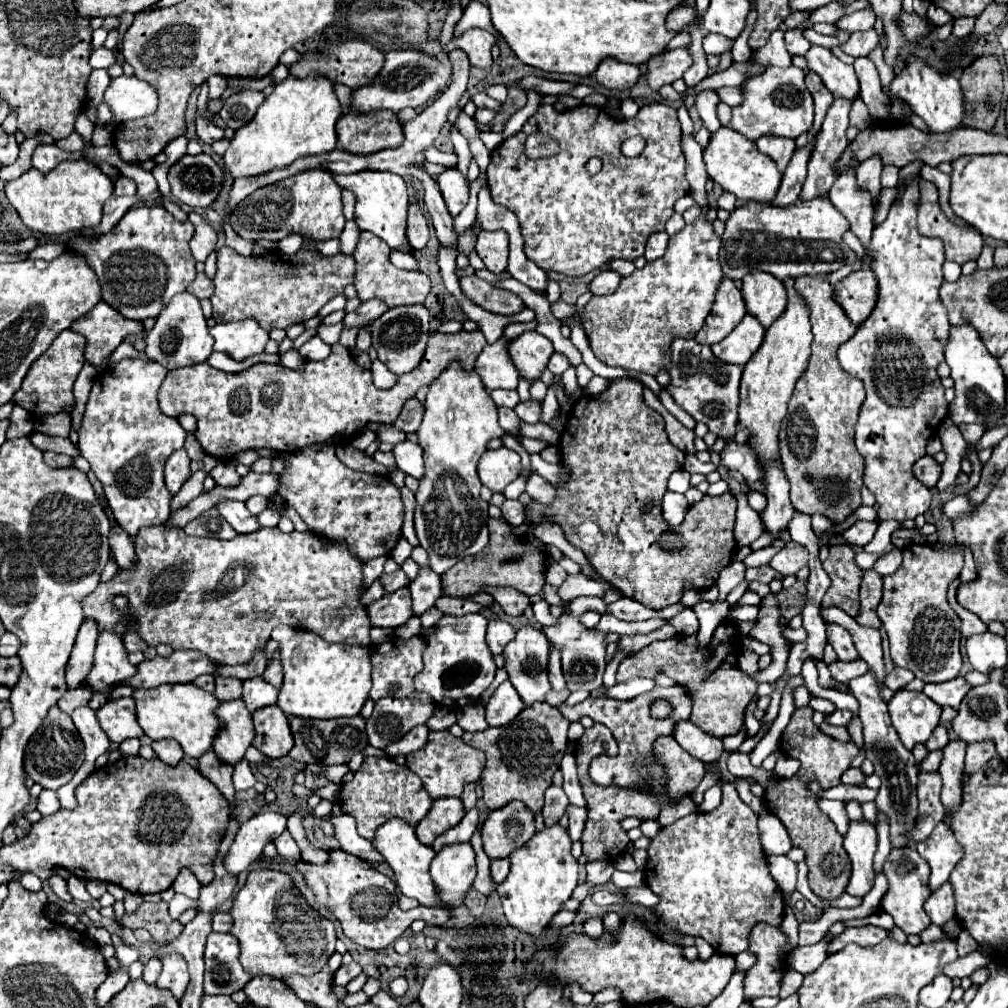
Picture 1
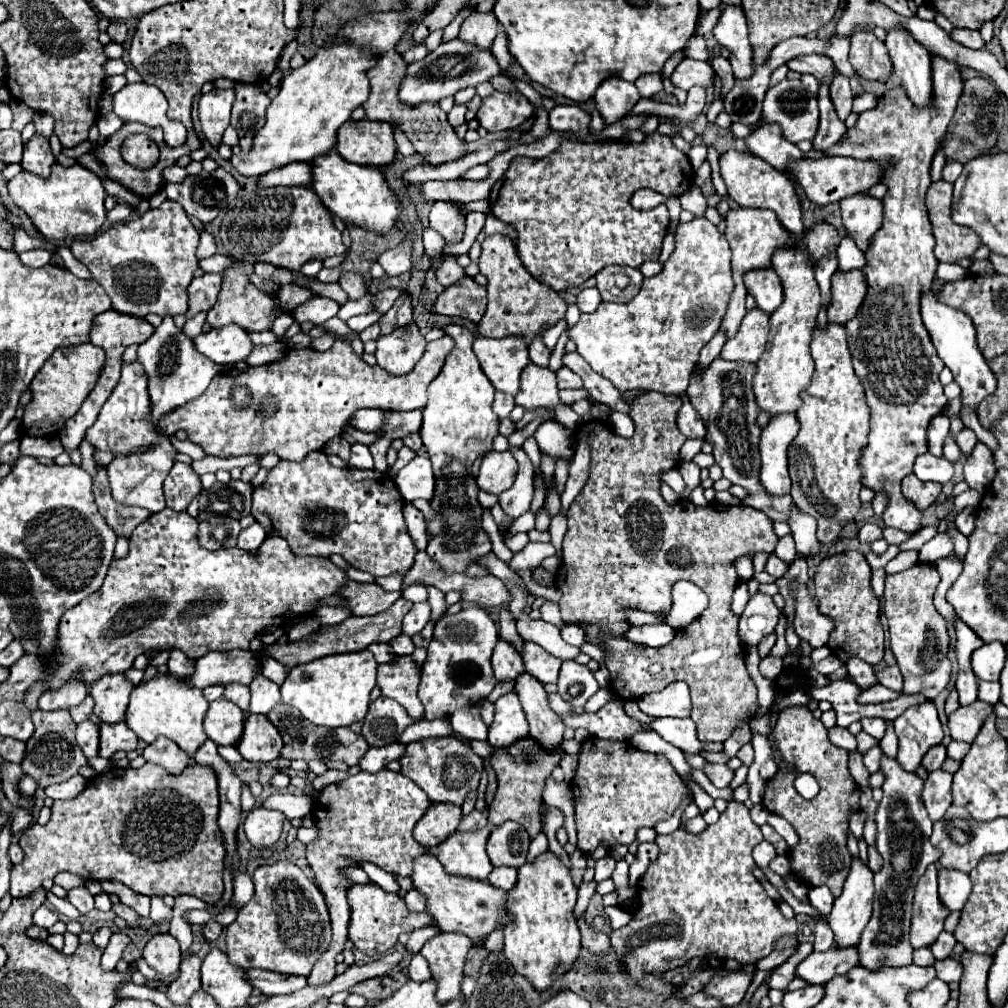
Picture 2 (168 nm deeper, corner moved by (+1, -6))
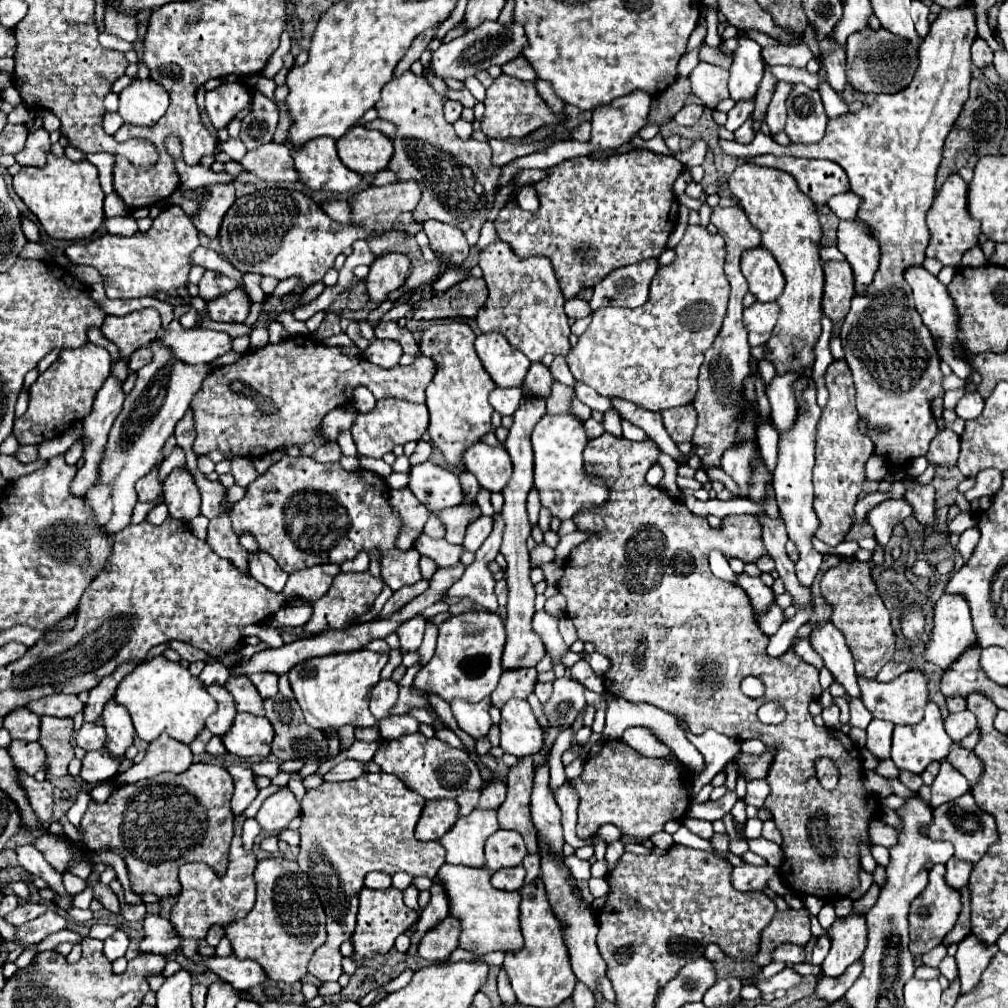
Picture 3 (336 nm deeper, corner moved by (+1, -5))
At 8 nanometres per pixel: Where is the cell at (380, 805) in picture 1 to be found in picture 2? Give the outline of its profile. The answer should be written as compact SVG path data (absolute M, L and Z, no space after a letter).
M382 769L376 775L352 775L340 783L324 787L314 799L312 815L318 827L318 837L306 845L306 859L314 871L316 885L326 899L334 935L328 951L322 955L322 959L318 959L318 963L314 963L308 975L308 985L324 985L334 979L336 955L348 941L350 905L346 899L346 891L354 883L344 875L344 869L360 867L362 863L374 863L386 873L410 877L414 859L428 853L428 849L412 837L414 825L428 807L428 795L414 781L406 779L402 773L394 773L388 769Z

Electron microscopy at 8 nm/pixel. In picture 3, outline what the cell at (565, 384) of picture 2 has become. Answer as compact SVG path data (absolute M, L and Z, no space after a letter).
M576 382L576 384L574 384L574 392L576 392L576 398L578 398L582 404L590 406L592 410L604 412L604 410L612 408L612 404L610 404L610 400L608 400L606 396L600 396L594 388L590 388L590 386L582 384L582 382Z

